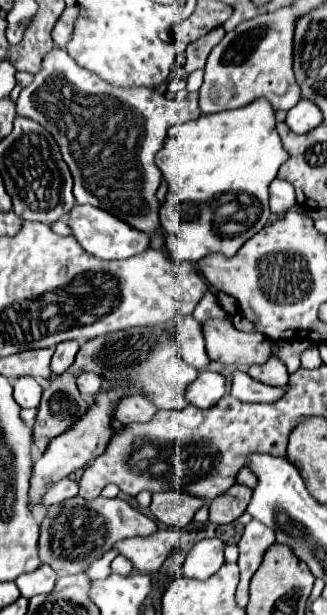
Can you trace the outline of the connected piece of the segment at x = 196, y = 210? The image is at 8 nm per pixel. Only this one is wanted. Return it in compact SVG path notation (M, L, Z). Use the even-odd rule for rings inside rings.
M256 99L250 105L232 109L232 111L200 115L194 121L170 127L162 149L156 153L156 167L160 169L162 177L168 181L168 197L166 197L166 203L160 207L160 225L165 231L165 247L169 257L174 261L188 261L188 263L196 263L208 253L222 253L224 257L234 257L238 249L267 224L271 215L268 192L270 181L276 177L280 165L286 159L288 159L288 153L284 151L282 141L276 133L274 109L266 99ZM226 193L236 193L236 195L248 193L260 201L262 213L258 221L246 231L242 231L240 235L224 233L222 221L216 221L214 205Z

